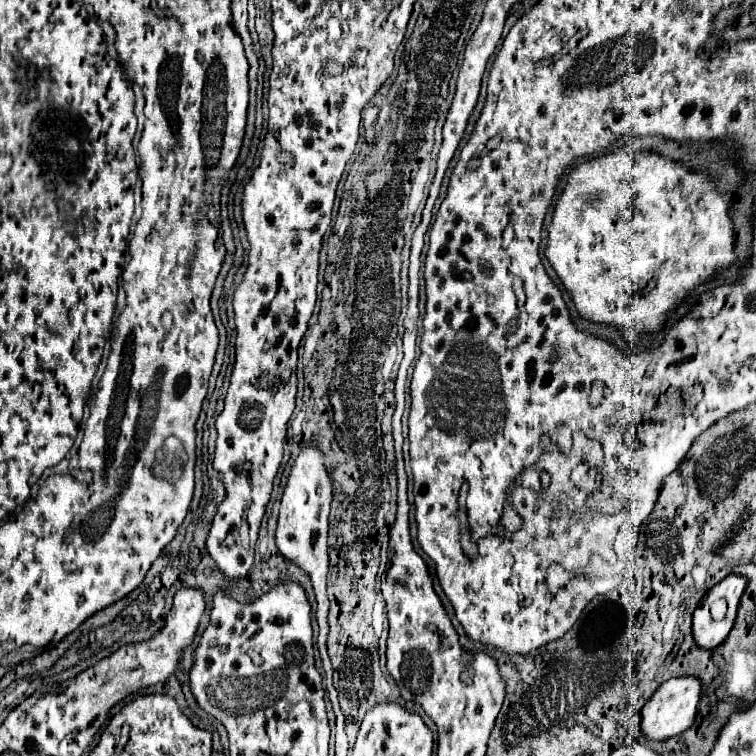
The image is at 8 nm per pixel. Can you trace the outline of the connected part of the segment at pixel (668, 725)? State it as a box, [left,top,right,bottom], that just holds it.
[642,676,702,740]

